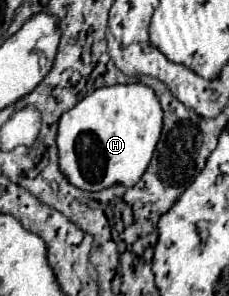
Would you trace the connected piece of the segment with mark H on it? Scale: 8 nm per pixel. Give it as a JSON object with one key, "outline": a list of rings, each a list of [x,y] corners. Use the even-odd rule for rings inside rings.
{"outline":[[[131,83],[95,89],[59,119],[59,169],[71,185],[83,191],[101,191],[115,183],[131,187],[145,173],[161,127],[163,111],[151,87]]]}

